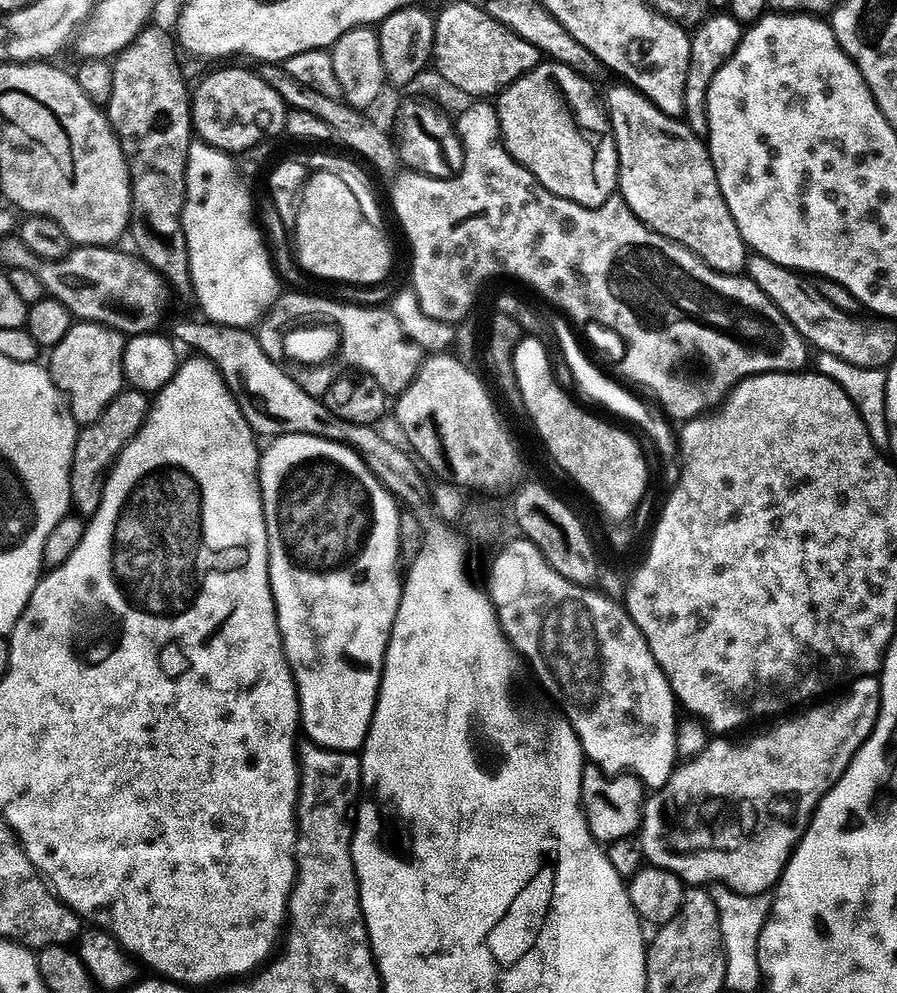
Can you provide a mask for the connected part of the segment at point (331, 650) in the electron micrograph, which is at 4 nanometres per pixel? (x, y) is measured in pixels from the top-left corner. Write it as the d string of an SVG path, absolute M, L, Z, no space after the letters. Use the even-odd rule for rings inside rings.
M286 433L277 436L271 441L269 448L265 447L260 453L260 497L264 503L264 521L266 522L266 534L268 535L268 577L270 578L270 586L272 587L272 597L276 603L276 617L278 618L278 630L282 634L282 646L284 653L288 659L288 665L292 668L292 677L296 679L296 693L300 699L300 723L302 732L304 732L309 741L313 744L320 744L323 748L334 748L339 752L356 752L363 749L364 739L368 733L368 727L372 721L372 712L376 708L376 695L380 693L380 675L384 669L384 655L388 649L388 643L392 637L392 627L394 626L394 618L398 614L398 606L400 605L400 589L402 587L402 561L400 559L400 534L398 526L400 525L401 509L398 507L396 497L388 492L386 486L375 476L366 464L363 458L352 446L343 444L341 441L327 440L324 437L316 437L312 433Z

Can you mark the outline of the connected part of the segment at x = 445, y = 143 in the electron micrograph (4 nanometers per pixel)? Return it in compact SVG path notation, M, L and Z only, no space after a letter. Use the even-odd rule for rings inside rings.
M411 99L401 106L396 116L394 140L398 145L399 159L403 163L405 160L411 171L449 180L464 169L464 141L447 111L441 110L431 99Z

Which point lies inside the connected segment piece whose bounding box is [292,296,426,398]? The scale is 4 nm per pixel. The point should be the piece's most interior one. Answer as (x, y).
(371, 341)

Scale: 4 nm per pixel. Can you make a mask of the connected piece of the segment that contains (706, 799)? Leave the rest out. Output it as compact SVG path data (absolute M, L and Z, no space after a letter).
M875 675L859 676L858 679L851 681L851 683L847 685L846 691L848 691L848 693L846 693L845 696L840 696L837 698L837 700L830 701L829 704L817 703L815 706L808 706L808 707L805 707L803 710L800 710L800 711L805 710L805 712L797 711L795 714L792 714L792 715L797 714L797 716L789 715L787 718L777 719L775 722L772 722L772 723L777 722L777 724L770 725L769 728L765 730L765 732L756 732L753 734L753 736L746 737L745 740L732 740L736 738L709 739L708 744L705 746L704 749L702 749L700 753L698 753L696 756L687 757L687 759L685 759L683 762L677 763L676 767L672 769L670 778L666 778L666 782L660 788L655 789L655 791L653 791L651 795L649 795L647 799L645 799L644 807L642 809L643 815L641 815L641 818L640 818L640 831L638 833L638 839L640 841L640 851L642 853L643 859L647 861L649 865L670 869L673 873L675 873L676 876L679 876L680 879L684 881L685 885L688 885L688 886L711 885L712 880L715 876L720 876L720 884L722 884L722 876L724 876L724 872L720 872L720 870L722 870L722 868L720 868L720 848L724 848L724 838L726 838L726 844L728 844L728 846L730 846L730 842L734 842L734 844L736 844L736 840L738 840L738 838L740 838L740 842L742 842L742 840L746 838L746 840L748 840L748 842L752 844L750 848L752 848L752 850L756 852L756 856L764 856L764 858L772 858L772 856L774 856L774 858L790 859L792 857L792 851L796 849L796 843L800 841L800 839L802 838L802 834L804 833L806 829L808 829L809 822L812 821L812 815L814 814L814 810L818 806L818 802L821 800L821 798L823 798L824 795L826 795L826 793L828 793L828 791L830 790L830 786L834 786L834 782L838 782L838 778L842 778L842 774L846 770L846 766L850 766L850 762L854 758L854 754L862 746L862 742L864 741L864 739L866 739L868 735L870 735L870 733L872 733L872 727L876 725L876 719L878 718L878 710L880 709L880 681L879 679L877 679Z

